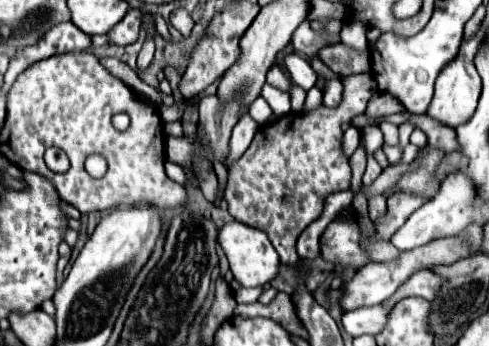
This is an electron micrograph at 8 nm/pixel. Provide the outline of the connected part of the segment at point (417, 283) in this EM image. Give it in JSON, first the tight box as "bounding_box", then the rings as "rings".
{"bounding_box":[386,271,444,305],"rings":[[[434,271],[414,273],[414,277],[410,277],[410,281],[406,281],[406,285],[402,285],[402,289],[398,289],[398,293],[394,293],[394,297],[390,297],[390,301],[386,301],[386,303],[394,305],[396,301],[400,301],[404,297],[422,297],[426,301],[434,301],[442,283],[444,283],[444,279]]]}

